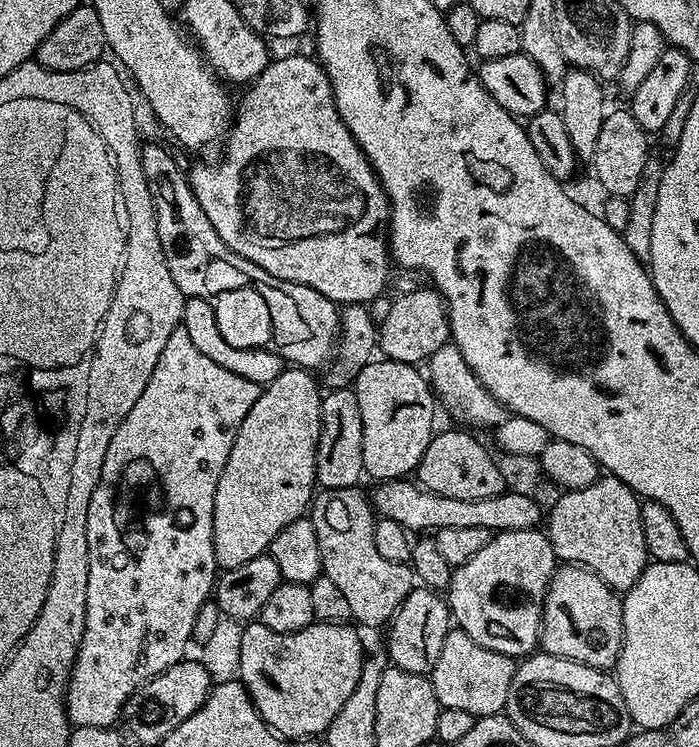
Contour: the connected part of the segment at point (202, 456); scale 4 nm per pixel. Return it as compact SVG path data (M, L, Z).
M184 327L170 334L166 346L162 346L162 358L158 358L158 366L154 366L154 374L150 374L150 382L146 382L146 390L142 390L142 398L134 402L130 414L118 426L114 438L110 438L110 446L106 446L106 458L102 462L102 470L98 482L94 486L94 494L90 498L90 506L86 514L86 542L90 546L90 578L86 582L86 612L84 614L84 633L82 642L76 651L76 660L72 664L72 674L68 677L68 687L64 690L64 709L68 715L69 725L81 728L111 728L117 722L120 711L124 708L128 696L139 693L145 684L150 682L162 670L171 664L185 659L184 652L192 640L194 618L202 602L213 595L218 579L218 565L214 558L214 494L218 490L218 478L226 466L226 458L230 458L230 446L234 446L234 438L238 434L238 426L242 426L242 418L250 414L250 406L258 402L261 385L250 382L250 378L238 378L238 374L230 374L230 370L222 370L218 362L210 362L206 354L201 354L194 342L190 342L190 334Z

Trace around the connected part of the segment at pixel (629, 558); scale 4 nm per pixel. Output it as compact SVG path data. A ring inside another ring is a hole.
M604 474L582 490L564 490L559 495L546 516L548 541L554 546L557 561L581 564L617 593L627 592L650 563L646 538L642 538L641 501L636 493L617 476Z

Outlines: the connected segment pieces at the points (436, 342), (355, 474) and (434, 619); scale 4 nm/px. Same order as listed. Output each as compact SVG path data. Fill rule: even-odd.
M431 286L404 292L388 308L378 324L378 352L381 357L413 366L423 365L441 346L449 343L448 305Z
M351 387L346 388L333 388L323 393L320 401L320 437L318 438L318 450L316 451L316 482L321 489L326 488L354 488L361 483L360 479L365 479L366 473L364 471L364 463L362 462L362 410L358 410L358 398L356 397L355 391Z
M423 586L413 588L386 628L386 655L391 667L401 668L410 674L428 676L438 662L438 654L442 654L442 642L446 642L449 631L450 609L447 599L441 593Z

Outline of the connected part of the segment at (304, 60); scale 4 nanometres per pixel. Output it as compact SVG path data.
M284 56L281 60L273 59L262 70L262 74L247 85L245 94L234 108L234 123L226 133L228 140L228 157L217 164L196 164L187 173L188 183L192 185L192 192L198 198L198 206L206 210L206 218L210 218L210 226L218 230L218 238L234 250L234 254L242 254L254 266L262 266L266 274L274 274L274 278L305 284L318 294L330 298L338 306L345 304L367 305L388 284L388 264L390 265L390 249L388 246L388 196L384 193L384 185L381 184L372 164L364 157L363 150L358 142L350 134L346 122L336 109L336 99L330 86L330 78L324 72L319 59L308 56Z

